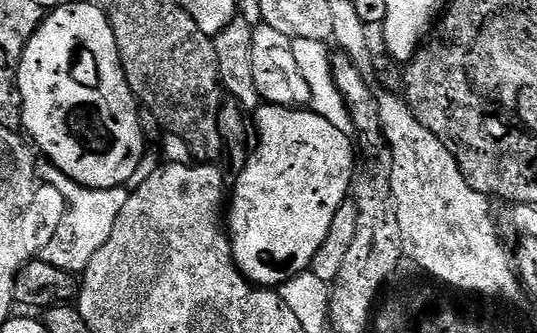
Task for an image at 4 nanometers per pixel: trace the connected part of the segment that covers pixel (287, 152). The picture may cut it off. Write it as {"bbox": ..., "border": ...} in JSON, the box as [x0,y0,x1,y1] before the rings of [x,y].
{"bbox":[228,103,356,287],"border":[[[263,103],[253,110],[252,125],[256,130],[256,144],[253,146],[250,162],[244,167],[242,173],[237,174],[236,180],[238,182],[235,185],[233,182],[232,185],[232,200],[228,205],[228,236],[234,252],[234,261],[238,264],[238,270],[243,273],[247,281],[259,287],[281,287],[285,281],[290,281],[296,275],[309,270],[316,251],[320,251],[320,243],[324,243],[324,239],[328,235],[328,227],[332,227],[332,219],[335,217],[340,203],[344,203],[348,199],[354,180],[356,145],[351,134],[339,131],[337,127],[332,127],[332,123],[328,123],[328,119],[324,119],[319,113],[315,113],[306,107],[289,109],[283,105]]]}

